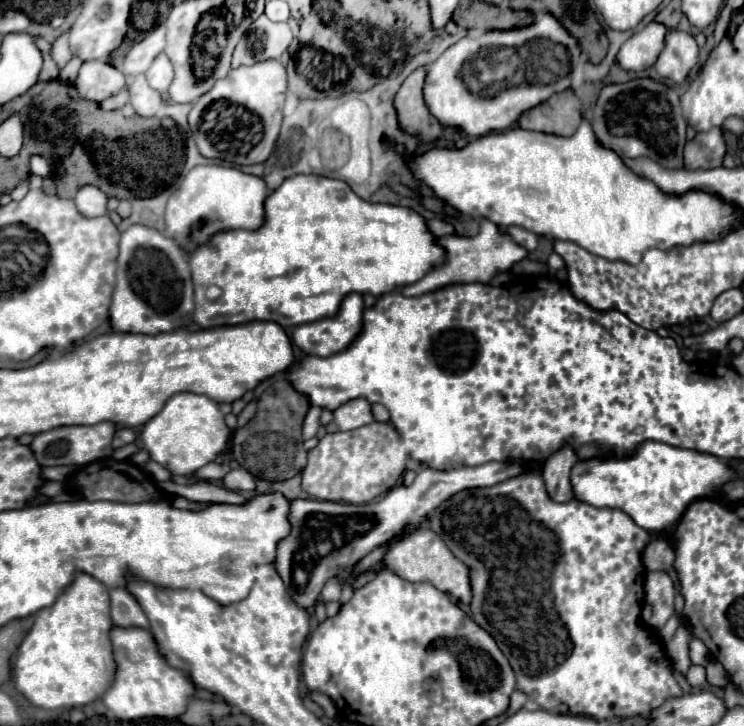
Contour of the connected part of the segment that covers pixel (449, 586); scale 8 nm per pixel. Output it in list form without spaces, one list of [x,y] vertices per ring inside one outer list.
[[[420,526],[412,534],[396,540],[388,548],[388,552],[384,556],[384,564],[386,564],[386,568],[394,570],[400,578],[404,578],[408,582],[430,582],[438,590],[444,590],[446,594],[454,596],[462,604],[470,604],[470,600],[472,600],[468,566],[462,560],[456,560],[456,556],[452,556],[452,552],[448,552],[448,546],[444,544],[444,540],[440,540],[440,536],[436,536],[436,532],[432,532],[432,528],[428,528],[428,526]]]

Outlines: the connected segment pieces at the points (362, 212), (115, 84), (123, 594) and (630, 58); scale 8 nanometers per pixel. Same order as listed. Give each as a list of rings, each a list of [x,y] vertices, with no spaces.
[[[324,176],[286,178],[264,202],[264,224],[260,230],[216,232],[208,244],[190,252],[192,280],[196,278],[194,322],[200,328],[246,324],[270,320],[282,328],[314,322],[338,312],[340,300],[350,294],[380,296],[402,284],[414,284],[432,266],[440,264],[444,250],[434,244],[426,222],[410,208],[370,204],[358,198],[342,180]]]
[[[88,60],[82,64],[74,80],[74,86],[80,98],[102,102],[104,98],[114,96],[116,92],[122,90],[124,74],[106,62]]]
[[[122,586],[110,590],[110,614],[112,614],[112,622],[116,626],[122,626],[122,628],[128,628],[128,626],[148,628],[148,618],[142,612],[140,604]]]
[[[650,22],[644,30],[636,32],[622,44],[616,54],[616,64],[628,72],[642,72],[650,68],[664,48],[664,34],[666,28],[662,24]]]

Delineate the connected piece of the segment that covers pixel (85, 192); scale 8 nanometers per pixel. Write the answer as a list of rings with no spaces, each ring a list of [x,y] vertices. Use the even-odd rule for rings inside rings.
[[[82,186],[74,198],[74,204],[76,208],[88,216],[88,218],[94,218],[94,216],[102,216],[102,214],[108,214],[106,210],[106,200],[108,196],[96,188],[96,186]]]

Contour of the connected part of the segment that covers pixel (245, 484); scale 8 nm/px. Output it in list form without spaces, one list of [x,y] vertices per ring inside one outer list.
[[[238,468],[224,478],[224,486],[228,490],[256,490],[256,478],[250,472],[244,472],[244,468]]]

